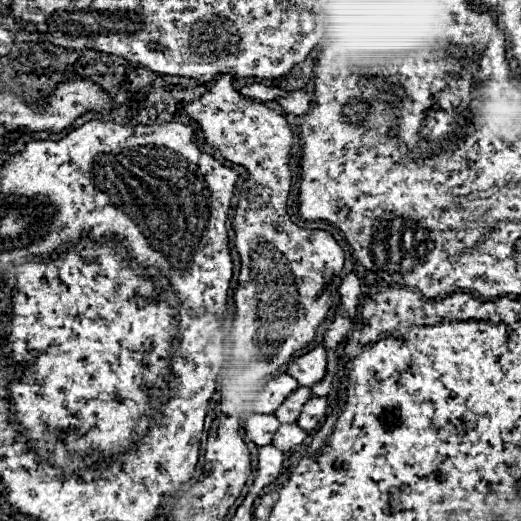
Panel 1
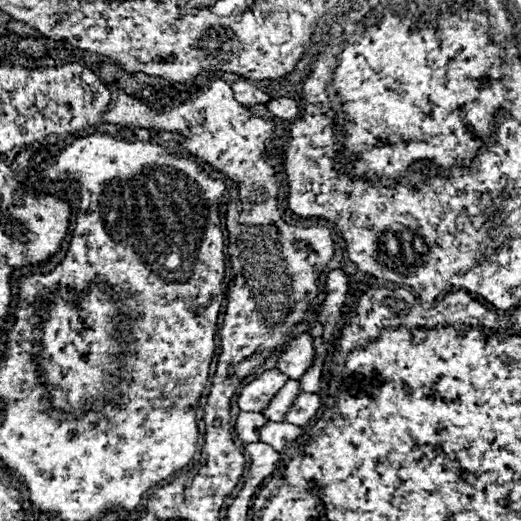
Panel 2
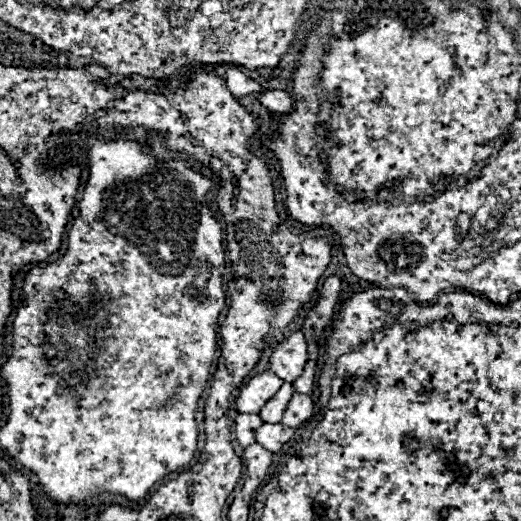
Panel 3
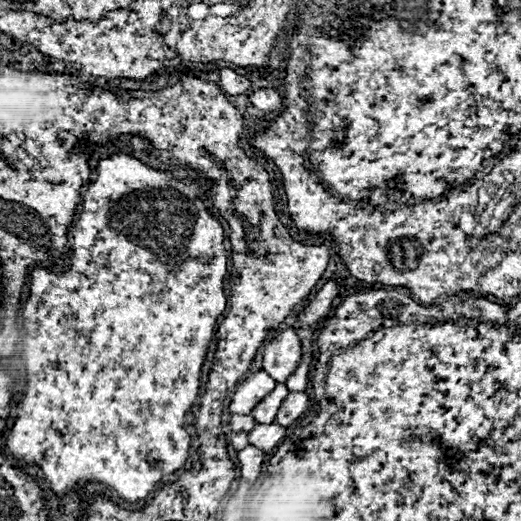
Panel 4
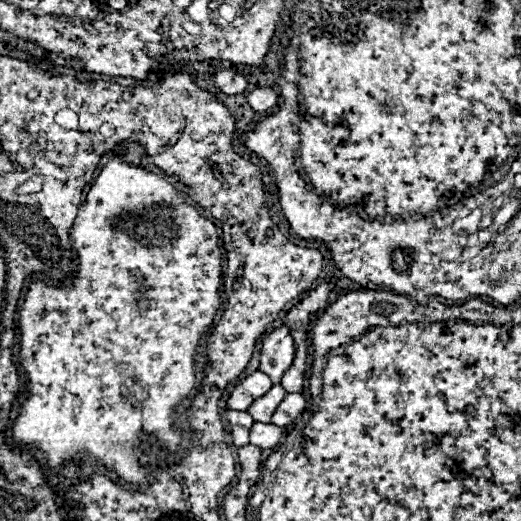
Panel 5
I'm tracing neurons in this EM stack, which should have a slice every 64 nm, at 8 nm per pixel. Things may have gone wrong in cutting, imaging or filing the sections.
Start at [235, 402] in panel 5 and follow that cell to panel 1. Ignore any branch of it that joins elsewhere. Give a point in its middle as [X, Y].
[281, 387]

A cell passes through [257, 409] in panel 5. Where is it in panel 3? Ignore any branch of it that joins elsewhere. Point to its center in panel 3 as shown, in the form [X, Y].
[275, 410]

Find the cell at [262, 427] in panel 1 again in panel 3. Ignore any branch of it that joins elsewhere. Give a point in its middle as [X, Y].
[246, 424]

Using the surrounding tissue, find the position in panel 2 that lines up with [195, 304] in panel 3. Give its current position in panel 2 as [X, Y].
[192, 307]

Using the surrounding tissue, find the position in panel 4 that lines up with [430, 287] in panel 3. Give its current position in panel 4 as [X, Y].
[435, 286]

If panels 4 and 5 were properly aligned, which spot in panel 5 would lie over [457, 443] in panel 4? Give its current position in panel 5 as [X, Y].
[461, 448]

